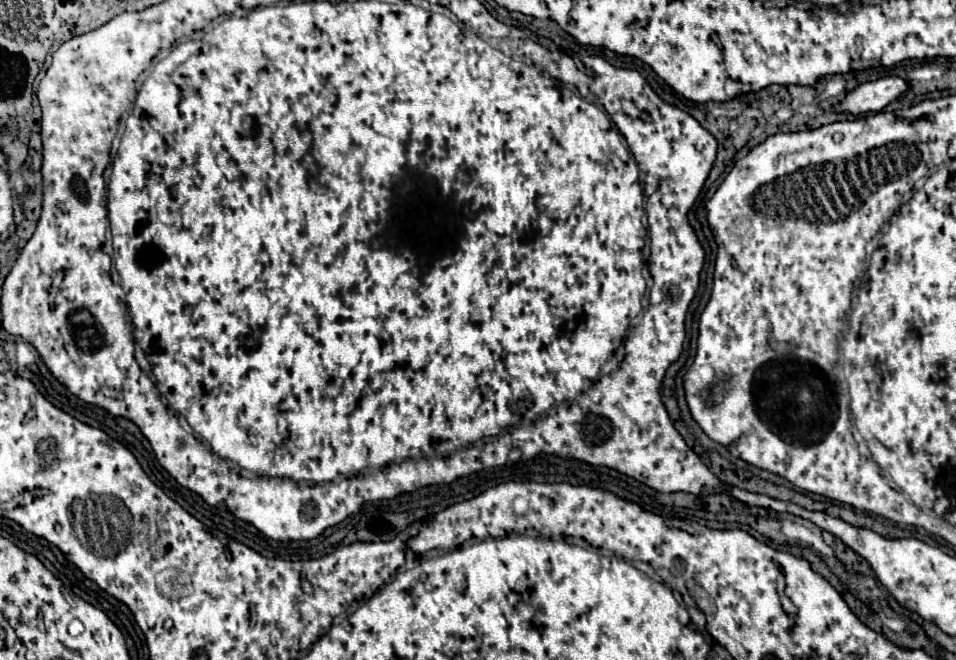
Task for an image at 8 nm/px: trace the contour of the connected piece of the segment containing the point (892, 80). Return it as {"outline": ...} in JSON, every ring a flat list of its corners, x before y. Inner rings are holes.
{"outline":[[885,76,875,82,865,82,855,86,845,94,845,98,835,106,835,112,849,112,849,114,867,114,867,112,881,112,887,104,897,100,909,84,899,76]]}

